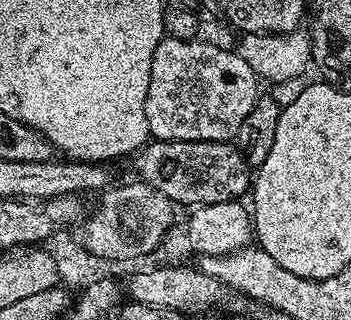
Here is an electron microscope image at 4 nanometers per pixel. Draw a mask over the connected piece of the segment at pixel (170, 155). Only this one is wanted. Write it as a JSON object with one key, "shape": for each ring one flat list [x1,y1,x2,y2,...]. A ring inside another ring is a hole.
{"shape":[[152,140,135,155,135,158,135,177,162,192,162,196,166,196,177,207,195,208,243,199,254,181,253,171,244,158,244,153,232,142]]}

